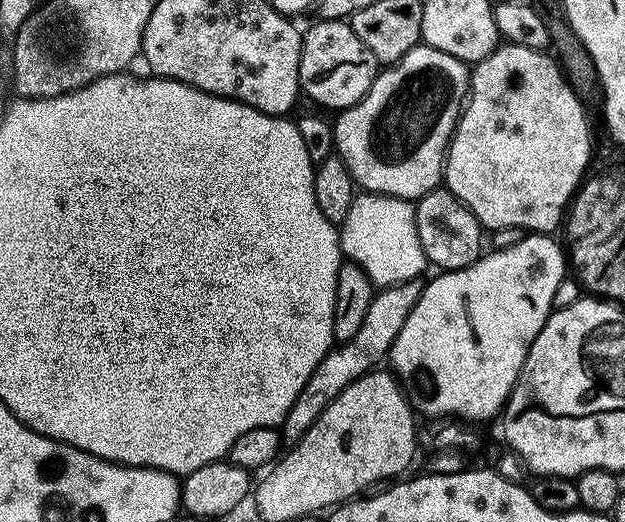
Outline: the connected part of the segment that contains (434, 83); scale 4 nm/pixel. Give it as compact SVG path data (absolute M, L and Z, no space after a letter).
M438 46L427 47L414 48L405 54L399 64L384 67L363 99L361 110L350 113L349 163L356 185L364 193L417 202L444 183L447 151L451 148L451 140L467 106L467 98L471 95L472 69L464 60L453 58L453 54L445 54Z

